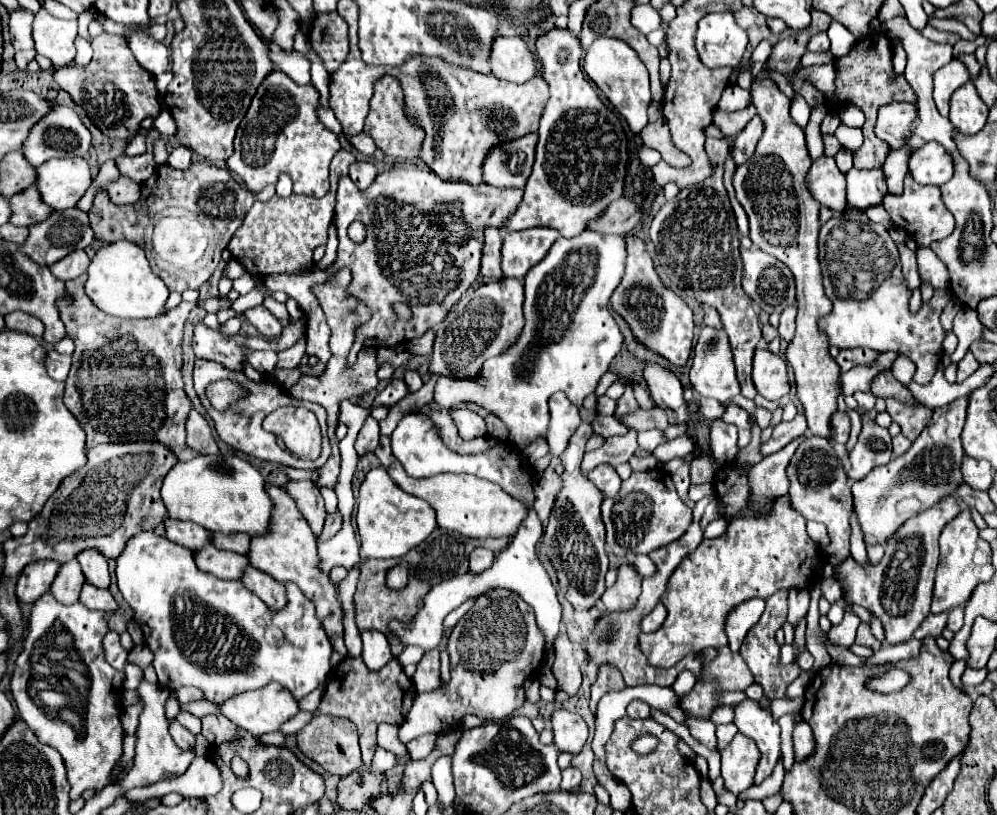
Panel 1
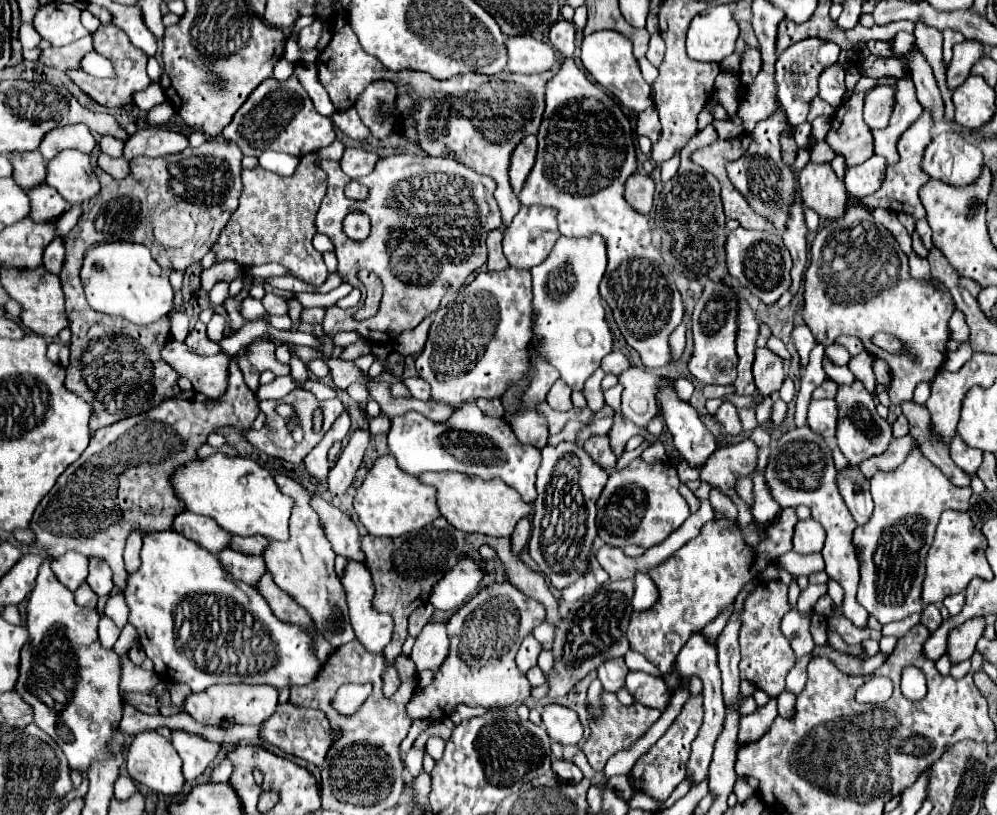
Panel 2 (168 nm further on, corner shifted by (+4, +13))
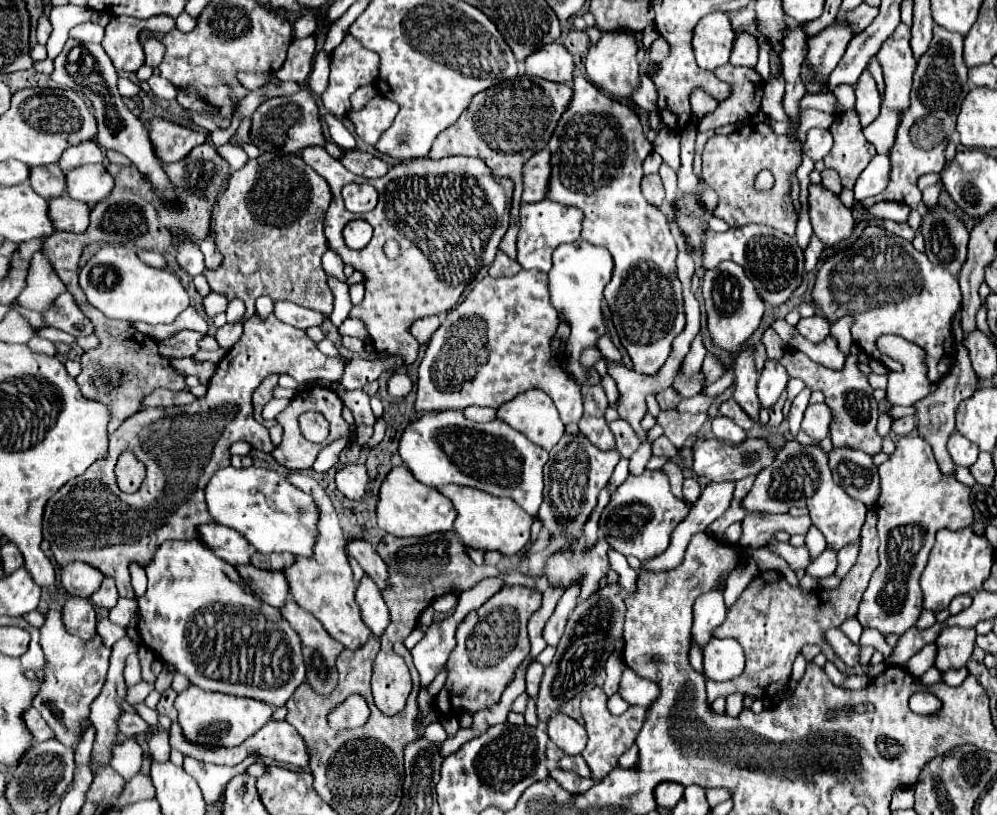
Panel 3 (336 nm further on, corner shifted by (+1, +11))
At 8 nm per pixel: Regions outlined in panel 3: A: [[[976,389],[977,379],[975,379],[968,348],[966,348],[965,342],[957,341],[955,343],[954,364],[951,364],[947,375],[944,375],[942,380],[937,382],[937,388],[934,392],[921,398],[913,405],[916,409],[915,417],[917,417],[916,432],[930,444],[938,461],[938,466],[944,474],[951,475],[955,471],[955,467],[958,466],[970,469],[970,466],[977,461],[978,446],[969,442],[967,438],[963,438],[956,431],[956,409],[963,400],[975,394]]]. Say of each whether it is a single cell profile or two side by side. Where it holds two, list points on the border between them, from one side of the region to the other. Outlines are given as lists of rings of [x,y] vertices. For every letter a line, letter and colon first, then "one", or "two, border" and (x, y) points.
A: two, border (955, 431), (949, 436), (946, 443), (947, 452), (955, 466)

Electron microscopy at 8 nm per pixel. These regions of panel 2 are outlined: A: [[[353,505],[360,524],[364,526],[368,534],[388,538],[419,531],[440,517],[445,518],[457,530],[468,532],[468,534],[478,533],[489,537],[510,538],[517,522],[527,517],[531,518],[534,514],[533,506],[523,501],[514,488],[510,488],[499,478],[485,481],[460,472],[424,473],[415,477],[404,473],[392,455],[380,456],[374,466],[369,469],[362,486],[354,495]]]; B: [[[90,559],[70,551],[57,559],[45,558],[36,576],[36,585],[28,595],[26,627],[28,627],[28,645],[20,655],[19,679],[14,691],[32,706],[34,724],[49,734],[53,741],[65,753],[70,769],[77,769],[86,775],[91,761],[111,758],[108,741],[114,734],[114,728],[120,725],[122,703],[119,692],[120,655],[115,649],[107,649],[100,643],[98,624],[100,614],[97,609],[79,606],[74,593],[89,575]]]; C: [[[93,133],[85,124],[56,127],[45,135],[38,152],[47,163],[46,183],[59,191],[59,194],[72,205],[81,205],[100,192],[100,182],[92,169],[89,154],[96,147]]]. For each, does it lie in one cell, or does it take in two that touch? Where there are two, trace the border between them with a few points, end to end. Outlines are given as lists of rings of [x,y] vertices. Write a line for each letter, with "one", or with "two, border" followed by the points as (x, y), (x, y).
A: two, border (418, 477), (421, 481), (435, 489), (435, 500), (441, 516)
B: two, border (51, 559), (50, 567), (52, 572), (73, 593)
C: two, border (88, 155), (79, 149), (68, 148), (63, 149), (47, 163)

